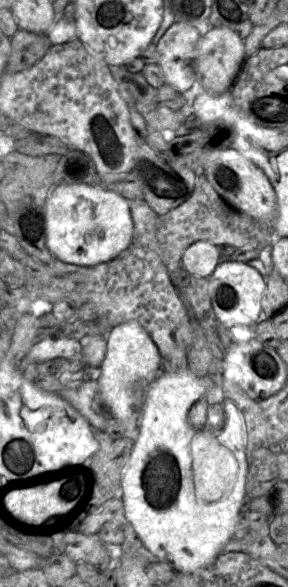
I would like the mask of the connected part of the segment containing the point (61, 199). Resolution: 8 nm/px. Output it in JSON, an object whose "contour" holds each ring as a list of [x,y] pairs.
{"contour":[[[58,184],[45,203],[44,223],[47,248],[65,263],[96,266],[115,259],[133,244],[134,225],[127,199],[101,186]]]}

